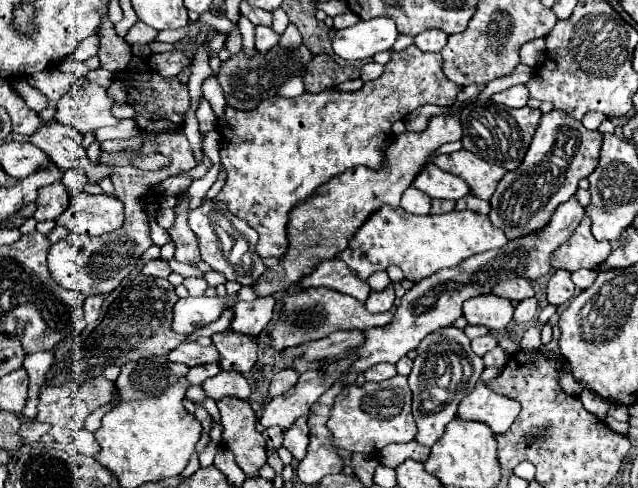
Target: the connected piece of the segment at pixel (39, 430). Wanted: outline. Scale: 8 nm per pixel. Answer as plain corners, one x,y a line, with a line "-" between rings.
34,422
34,424
28,424
28,426
22,424
22,428
20,428
20,436
22,436
24,444
40,440
42,434
46,434
46,432
48,432
48,424
40,424
40,422

